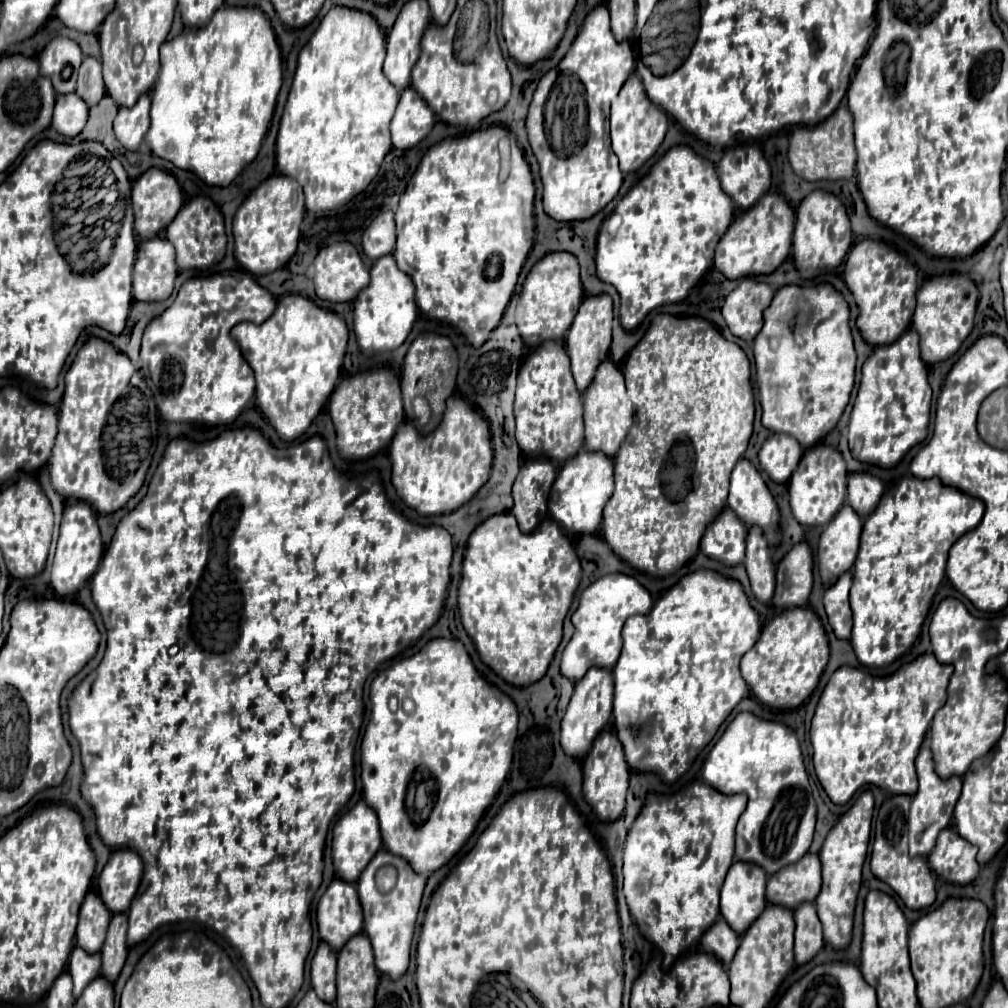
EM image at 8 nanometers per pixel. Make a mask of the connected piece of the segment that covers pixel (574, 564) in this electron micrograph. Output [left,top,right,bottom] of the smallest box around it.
[459,512,581,686]

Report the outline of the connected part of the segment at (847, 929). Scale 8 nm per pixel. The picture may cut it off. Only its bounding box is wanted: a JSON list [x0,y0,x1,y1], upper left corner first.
[815,790,873,948]

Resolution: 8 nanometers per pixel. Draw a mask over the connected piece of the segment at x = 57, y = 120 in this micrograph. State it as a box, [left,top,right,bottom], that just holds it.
[51,94,87,136]

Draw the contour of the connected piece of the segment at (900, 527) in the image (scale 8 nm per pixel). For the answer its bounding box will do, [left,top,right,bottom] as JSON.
[851,476,985,666]

